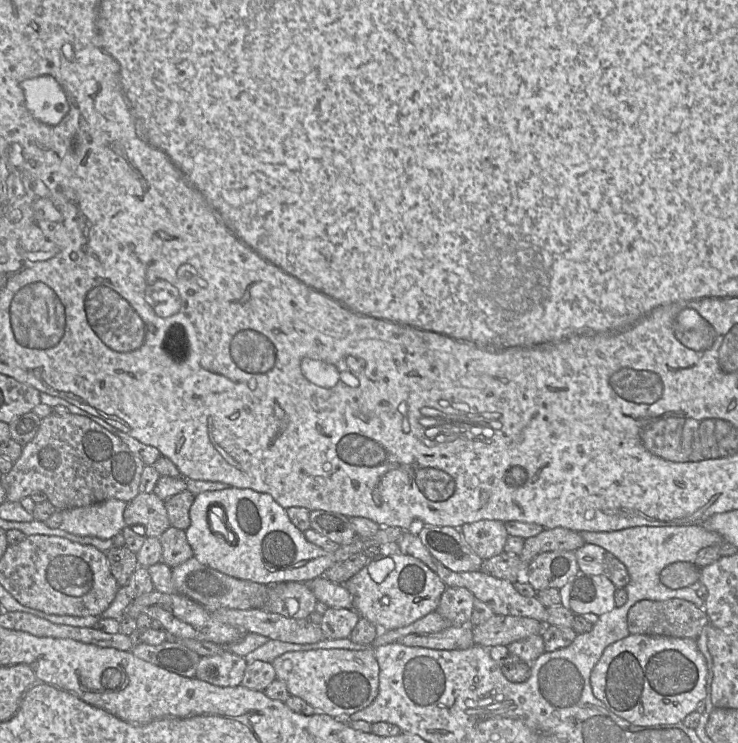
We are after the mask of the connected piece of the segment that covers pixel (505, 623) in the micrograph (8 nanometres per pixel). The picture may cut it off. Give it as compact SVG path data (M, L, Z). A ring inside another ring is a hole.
M494 615L486 622L472 628L473 642L474 645L485 648L507 646L533 635L541 635L544 626L531 618Z

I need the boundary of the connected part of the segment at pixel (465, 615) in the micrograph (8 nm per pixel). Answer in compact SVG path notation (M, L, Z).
M446 587L440 597L436 612L448 620L451 626L461 626L463 624L470 624L470 617L473 609L474 596L466 588L461 587Z

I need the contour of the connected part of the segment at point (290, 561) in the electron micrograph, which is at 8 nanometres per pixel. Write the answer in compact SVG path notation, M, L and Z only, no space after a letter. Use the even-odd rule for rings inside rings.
M236 487L196 495L189 514L190 525L185 533L193 557L228 576L264 585L308 582L322 576L336 562L363 553L370 546L396 543L404 532L399 527L381 527L371 536L356 536L348 544L340 545L336 551L328 552L310 543L290 521L286 509L271 495ZM212 510L217 511L221 519L217 533L210 527L209 515Z

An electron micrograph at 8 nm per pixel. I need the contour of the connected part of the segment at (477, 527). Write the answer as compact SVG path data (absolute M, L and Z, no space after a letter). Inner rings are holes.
M497 520L467 523L459 531L469 548L482 560L501 554L508 537L504 523Z

